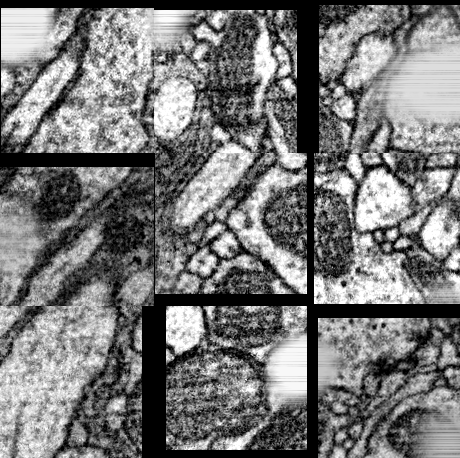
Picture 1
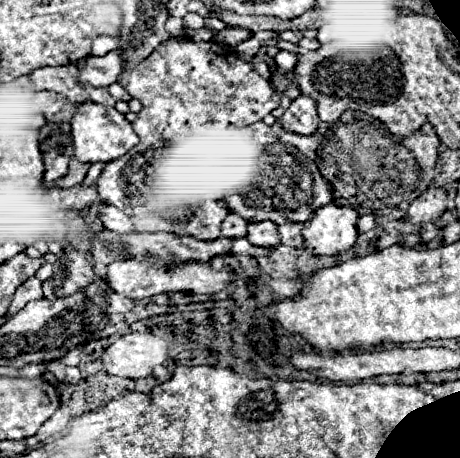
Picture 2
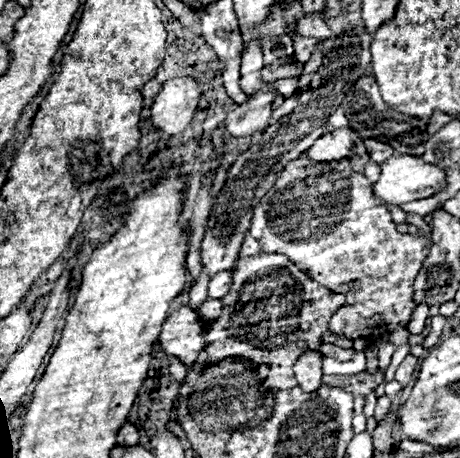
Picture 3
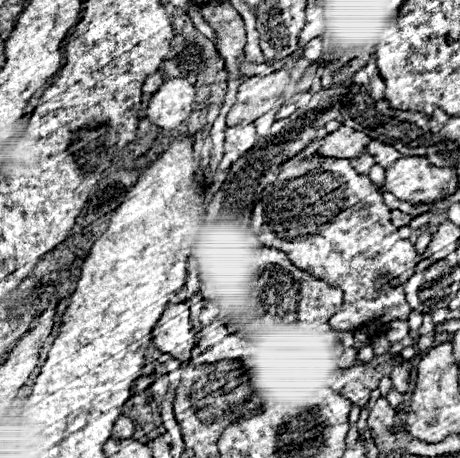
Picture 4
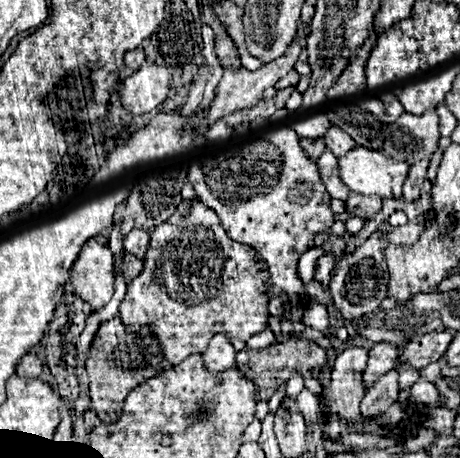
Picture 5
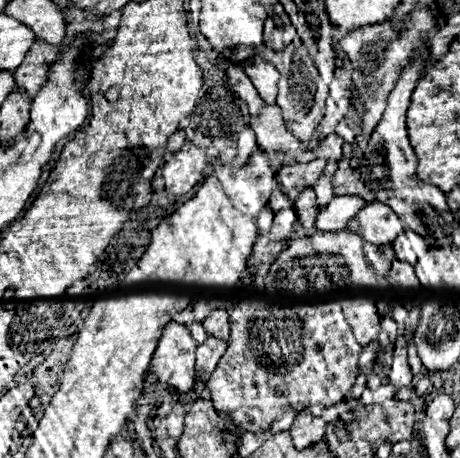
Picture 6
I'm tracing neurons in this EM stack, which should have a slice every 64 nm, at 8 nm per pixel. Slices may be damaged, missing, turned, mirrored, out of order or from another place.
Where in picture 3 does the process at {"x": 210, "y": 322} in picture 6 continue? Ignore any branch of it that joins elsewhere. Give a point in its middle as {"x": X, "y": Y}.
{"x": 220, "y": 285}

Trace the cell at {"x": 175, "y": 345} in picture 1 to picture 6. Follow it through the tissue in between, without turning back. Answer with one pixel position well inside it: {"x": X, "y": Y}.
{"x": 175, "y": 361}

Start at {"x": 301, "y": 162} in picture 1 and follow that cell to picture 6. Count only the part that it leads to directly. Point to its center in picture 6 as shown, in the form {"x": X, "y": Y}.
{"x": 379, "y": 226}

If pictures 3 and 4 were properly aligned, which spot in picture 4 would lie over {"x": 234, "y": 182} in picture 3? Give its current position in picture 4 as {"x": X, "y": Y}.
{"x": 234, "y": 177}

